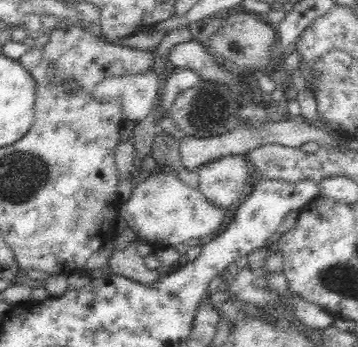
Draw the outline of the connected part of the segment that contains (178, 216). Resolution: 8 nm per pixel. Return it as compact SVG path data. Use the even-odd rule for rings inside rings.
M158 168L150 172L148 179L140 180L133 188L132 194L125 202L119 202L116 210L120 226L129 226L136 234L138 241L156 248L175 247L177 244L184 244L192 238L202 238L215 232L220 228L224 218L224 209L214 206L198 190L182 183L174 170L165 168L164 171L158 171Z

